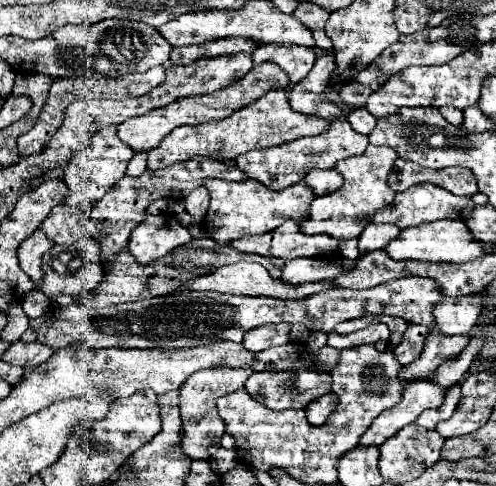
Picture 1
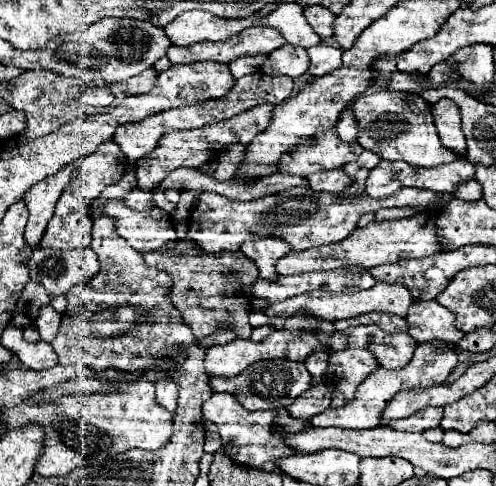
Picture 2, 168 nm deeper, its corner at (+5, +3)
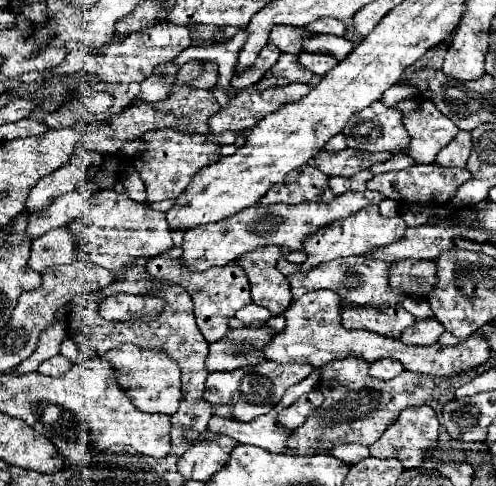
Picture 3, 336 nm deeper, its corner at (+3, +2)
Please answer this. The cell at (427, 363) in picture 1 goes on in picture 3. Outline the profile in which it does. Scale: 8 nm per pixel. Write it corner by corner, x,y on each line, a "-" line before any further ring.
335,359
327,367
321,367
321,387
325,401
319,411
311,413
307,421
293,433
287,443
289,455
313,455
327,453
333,443
361,443
373,445
383,431
395,421
399,411
411,405
423,405
431,391
433,381
425,381
421,373
403,371
395,379
383,381
369,375
369,363
365,359

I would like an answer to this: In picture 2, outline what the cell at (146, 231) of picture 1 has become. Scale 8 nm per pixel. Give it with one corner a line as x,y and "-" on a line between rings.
105,196
95,198
91,208
93,208
91,216
101,214
101,210
105,210
105,214
115,220
117,234
139,252
157,250
177,240
171,216
160,208
154,207
145,212
137,212
125,206
123,198
111,200

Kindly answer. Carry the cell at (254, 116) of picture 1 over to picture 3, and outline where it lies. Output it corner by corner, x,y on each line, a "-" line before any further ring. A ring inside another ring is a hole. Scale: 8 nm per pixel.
175,129
147,131
142,135
143,139
147,141
145,153
139,155
139,159
133,159
133,165
145,183
147,199
149,201
163,201
163,199
179,197
185,191
185,187
191,183
191,179
197,171
201,171
203,167
219,160
222,146
234,144
237,137
247,137
249,131
251,129
207,135
179,133
-
175,139
177,139
177,143
175,143

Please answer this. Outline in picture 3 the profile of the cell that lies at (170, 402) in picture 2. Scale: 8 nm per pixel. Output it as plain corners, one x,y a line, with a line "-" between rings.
123,345
111,349
105,359
119,371
119,381
131,391
131,401
135,407
147,413
173,415
181,400
181,379
179,367
163,353
151,349
139,349
135,345

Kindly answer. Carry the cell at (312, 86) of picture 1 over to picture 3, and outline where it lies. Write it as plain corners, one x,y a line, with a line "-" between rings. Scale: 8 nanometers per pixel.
299,53
299,61
309,71
313,71
315,75
321,75
321,77
327,75
337,63
337,59
333,55
325,55
325,53

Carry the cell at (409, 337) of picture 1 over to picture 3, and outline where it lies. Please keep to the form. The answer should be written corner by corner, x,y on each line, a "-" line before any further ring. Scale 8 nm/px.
377,359
369,367
369,375
377,377
377,379
393,379
401,371
403,371
403,365
395,359

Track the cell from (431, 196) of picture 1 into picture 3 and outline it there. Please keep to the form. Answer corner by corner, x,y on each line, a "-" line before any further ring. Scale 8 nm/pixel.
347,191
343,195
337,195
331,203
313,203
313,201
303,201
297,205
287,205
287,203
273,203
273,205
253,205
247,207
227,219
221,219
217,223
207,223
199,225
195,229
185,231
183,237
183,261
189,269
193,271
205,271
213,265
229,265
239,255
253,251
255,247
265,247
265,245
283,245
289,251
303,251
303,243
307,237
317,233
319,229
325,229
333,221
345,219
355,215
359,209
369,207
369,205
379,205
385,197
379,195
377,191

